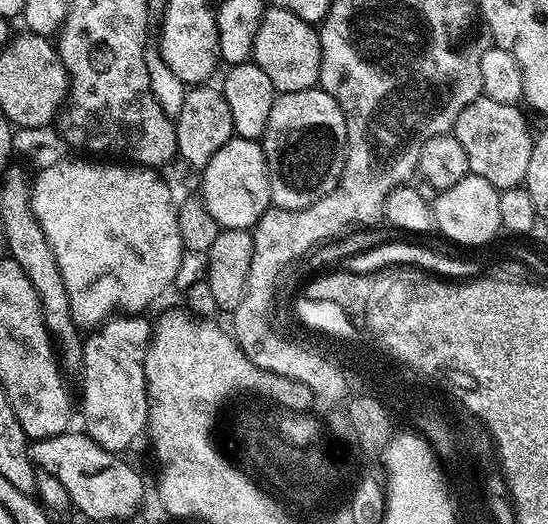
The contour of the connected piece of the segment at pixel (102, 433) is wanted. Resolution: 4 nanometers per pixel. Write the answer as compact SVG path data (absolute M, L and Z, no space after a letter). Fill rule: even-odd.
M115 315L103 321L97 331L91 332L84 341L84 359L82 360L82 417L86 420L84 432L97 445L109 453L121 454L138 436L147 432L148 395L146 394L146 348L150 346L151 322L142 315Z

